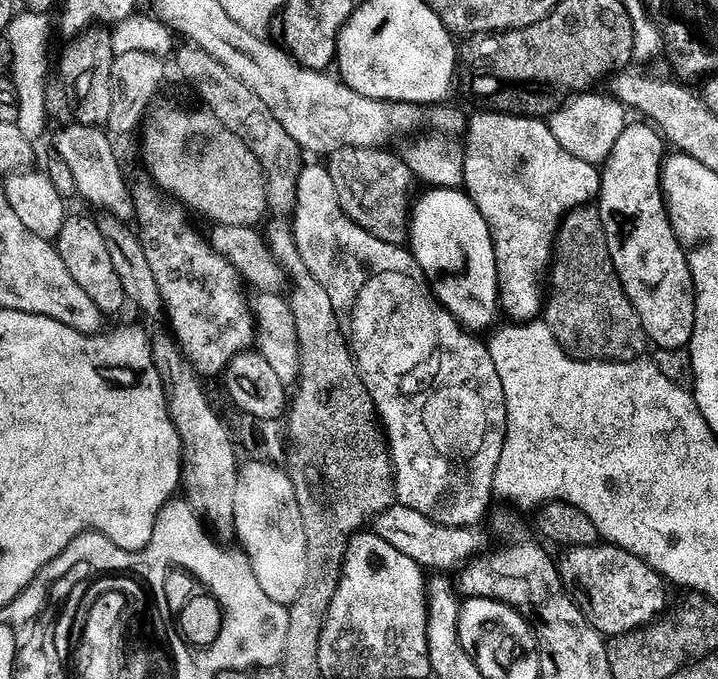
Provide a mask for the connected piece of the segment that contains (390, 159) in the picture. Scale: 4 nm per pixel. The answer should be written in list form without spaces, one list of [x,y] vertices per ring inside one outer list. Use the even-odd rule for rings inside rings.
[[[338,148],[327,157],[326,167],[334,182],[334,190],[342,210],[355,224],[362,226],[362,230],[374,234],[374,238],[387,244],[403,245],[409,239],[414,175],[410,166],[404,163],[403,155],[396,153],[395,156],[392,150],[378,148]]]

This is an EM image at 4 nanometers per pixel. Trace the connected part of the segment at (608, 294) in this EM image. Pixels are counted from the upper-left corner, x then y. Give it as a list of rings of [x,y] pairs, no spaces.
[[[585,206],[570,212],[554,241],[550,275],[546,280],[543,323],[556,335],[564,351],[578,360],[619,362],[629,355],[632,343],[641,339],[640,320],[632,300],[625,294],[607,249],[600,209]]]

